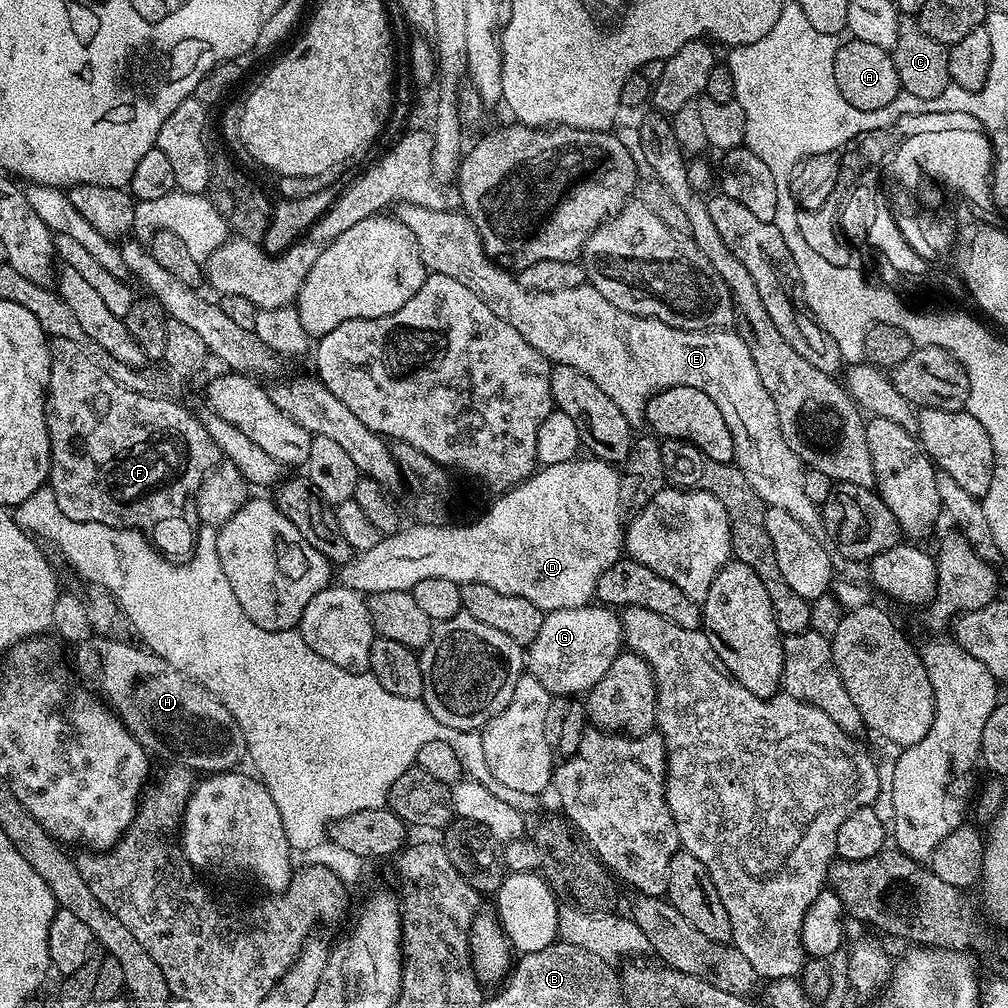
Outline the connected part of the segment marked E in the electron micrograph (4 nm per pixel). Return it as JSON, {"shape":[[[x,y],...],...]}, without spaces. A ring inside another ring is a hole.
{"shape":[[[401,204],[395,209],[395,219],[407,226],[410,234],[418,242],[420,257],[425,269],[429,273],[446,274],[446,278],[454,278],[462,282],[502,322],[514,326],[534,350],[538,350],[552,364],[565,364],[574,366],[574,370],[582,370],[622,414],[634,426],[644,420],[644,411],[648,399],[655,392],[661,392],[674,386],[694,386],[694,390],[702,390],[718,410],[722,410],[722,418],[726,418],[726,426],[730,426],[732,437],[736,443],[735,465],[744,471],[746,482],[754,486],[758,498],[762,498],[764,505],[778,510],[790,510],[802,526],[813,530],[819,529],[822,524],[822,512],[817,504],[810,502],[802,491],[802,478],[806,466],[790,450],[786,438],[782,438],[782,430],[778,422],[778,410],[774,410],[774,398],[766,394],[766,386],[762,386],[762,378],[758,378],[758,370],[754,367],[754,358],[750,358],[750,350],[746,350],[746,342],[742,342],[739,332],[735,330],[717,330],[715,332],[691,332],[678,330],[674,326],[666,326],[666,322],[651,320],[645,316],[632,316],[626,310],[618,310],[598,290],[587,282],[581,282],[577,288],[560,288],[557,292],[527,292],[509,269],[501,268],[484,253],[482,242],[478,238],[478,230],[469,222],[463,211],[443,212],[442,210],[426,210],[422,206]]]}

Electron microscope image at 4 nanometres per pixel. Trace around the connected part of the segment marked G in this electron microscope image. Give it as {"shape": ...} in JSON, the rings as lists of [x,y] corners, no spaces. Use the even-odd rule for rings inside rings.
{"shape":[[[601,604],[567,607],[545,613],[538,637],[527,647],[526,666],[553,696],[580,696],[601,680],[623,648],[620,616],[613,609]]]}

